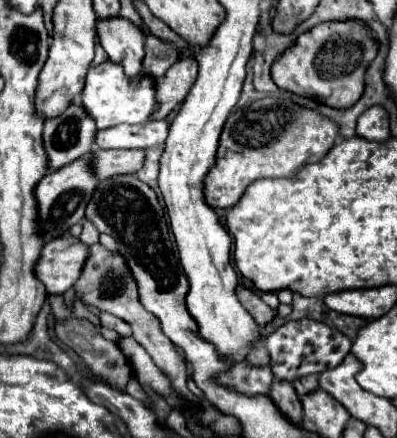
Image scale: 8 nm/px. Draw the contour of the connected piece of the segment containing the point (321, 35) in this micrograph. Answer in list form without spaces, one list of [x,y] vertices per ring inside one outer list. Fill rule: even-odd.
[[[361,21],[323,23],[303,33],[295,45],[271,67],[273,81],[279,89],[311,97],[333,109],[349,109],[363,95],[363,75],[377,55],[377,43]]]

